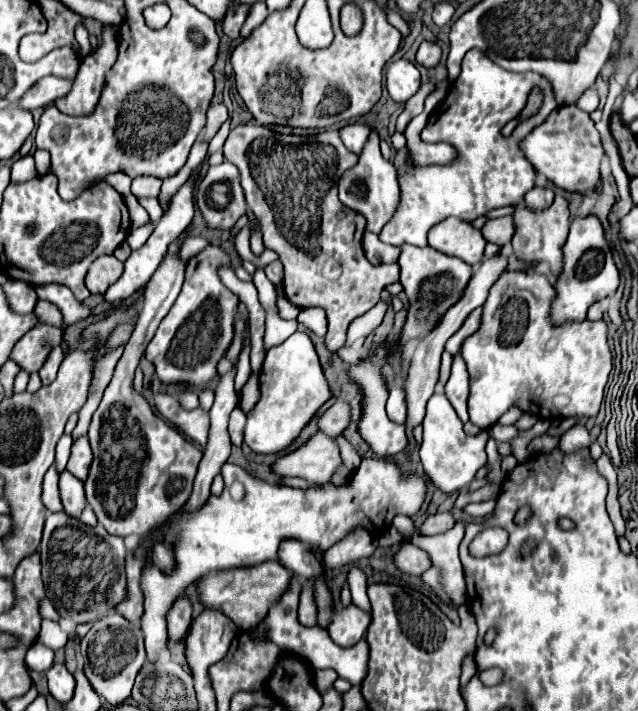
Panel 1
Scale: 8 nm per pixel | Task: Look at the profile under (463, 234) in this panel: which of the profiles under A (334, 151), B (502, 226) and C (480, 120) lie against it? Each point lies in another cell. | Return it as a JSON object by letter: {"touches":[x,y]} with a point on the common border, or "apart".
{"A":"apart","B":{"touches":[483,236]},"C":{"touches":[441,222]}}

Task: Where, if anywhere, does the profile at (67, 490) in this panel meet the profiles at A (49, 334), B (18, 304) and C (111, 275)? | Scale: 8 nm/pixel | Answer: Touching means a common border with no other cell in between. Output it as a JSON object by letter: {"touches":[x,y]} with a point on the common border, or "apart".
{"A":"apart","B":"apart","C":"apart"}

